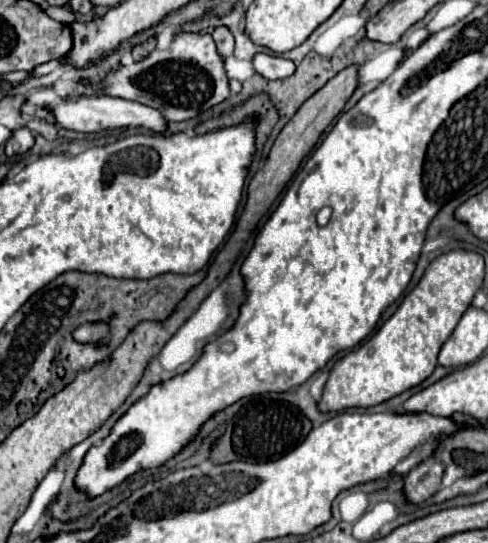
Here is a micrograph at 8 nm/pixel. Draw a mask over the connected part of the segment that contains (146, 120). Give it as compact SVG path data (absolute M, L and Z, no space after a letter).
M82 96L78 100L66 100L56 106L46 106L54 114L54 122L60 128L76 130L76 132L98 132L102 128L124 128L124 126L144 126L152 132L162 132L166 128L166 120L158 110L150 110L150 106L142 106L140 102L130 102L124 98L102 98L102 96Z

